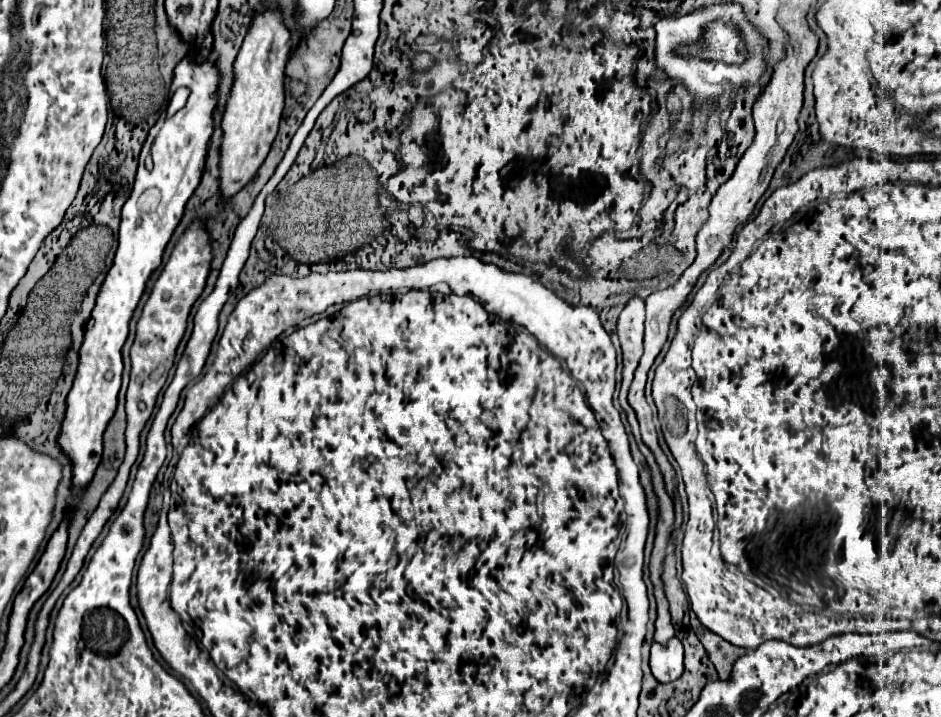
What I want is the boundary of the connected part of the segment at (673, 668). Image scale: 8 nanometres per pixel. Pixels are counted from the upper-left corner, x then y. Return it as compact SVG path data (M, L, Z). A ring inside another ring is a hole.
M672 638L668 644L652 644L650 668L658 682L666 684L678 680L684 672L684 648L678 638Z

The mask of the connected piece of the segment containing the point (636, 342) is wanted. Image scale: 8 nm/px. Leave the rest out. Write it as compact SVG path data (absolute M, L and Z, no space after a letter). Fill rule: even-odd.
M632 298L626 308L620 312L618 322L616 322L616 334L620 338L620 346L622 346L622 354L624 354L624 370L622 370L622 388L620 388L620 406L624 408L632 434L636 438L636 444L640 448L640 452L644 454L644 458L648 458L648 448L640 442L640 428L638 428L638 420L634 410L630 408L626 394L634 376L634 370L638 366L638 360L642 356L642 336L644 336L644 302L640 298Z

